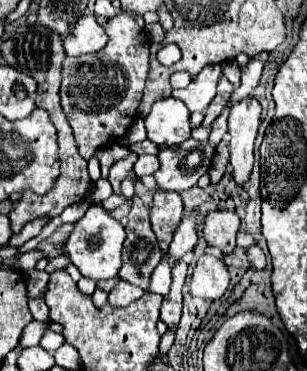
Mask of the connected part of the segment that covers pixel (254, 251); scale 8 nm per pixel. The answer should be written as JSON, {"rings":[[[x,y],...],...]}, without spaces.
{"rings":[[[254,245],[254,247],[248,249],[248,259],[250,259],[250,263],[256,269],[264,269],[266,267],[266,255],[264,255],[264,251],[258,245]]]}

